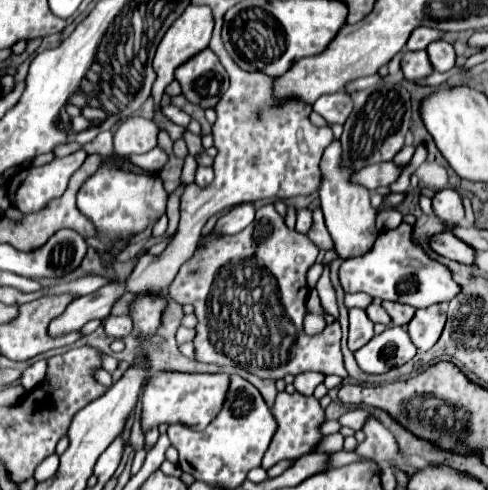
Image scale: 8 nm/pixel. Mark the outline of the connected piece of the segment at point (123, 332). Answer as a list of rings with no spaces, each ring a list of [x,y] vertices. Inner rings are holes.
[[[106,316],[102,320],[102,328],[110,338],[124,338],[132,332],[132,320],[128,316]]]

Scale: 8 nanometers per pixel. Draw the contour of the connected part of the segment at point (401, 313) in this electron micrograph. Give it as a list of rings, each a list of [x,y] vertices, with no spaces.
[[[382,302],[382,308],[390,314],[390,318],[392,318],[392,322],[394,322],[396,326],[408,324],[410,318],[412,318],[414,312],[416,312],[416,308],[408,306],[408,304],[398,304],[398,302]]]

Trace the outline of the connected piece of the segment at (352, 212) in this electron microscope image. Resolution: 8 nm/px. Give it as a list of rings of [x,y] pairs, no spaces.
[[[332,140],[332,144],[324,150],[322,162],[320,162],[320,172],[322,172],[322,184],[320,184],[320,204],[324,212],[324,220],[328,226],[328,232],[334,240],[336,252],[342,260],[350,256],[360,256],[362,252],[368,252],[372,248],[378,228],[376,228],[376,210],[370,206],[370,192],[352,182],[352,176],[356,170],[346,166],[342,162],[342,144],[340,140]]]

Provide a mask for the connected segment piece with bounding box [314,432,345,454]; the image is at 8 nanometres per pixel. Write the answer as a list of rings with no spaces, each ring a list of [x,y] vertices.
[[[335,433],[324,436],[324,440],[320,442],[320,446],[314,452],[336,452],[336,450],[343,450],[345,437],[341,433]]]

